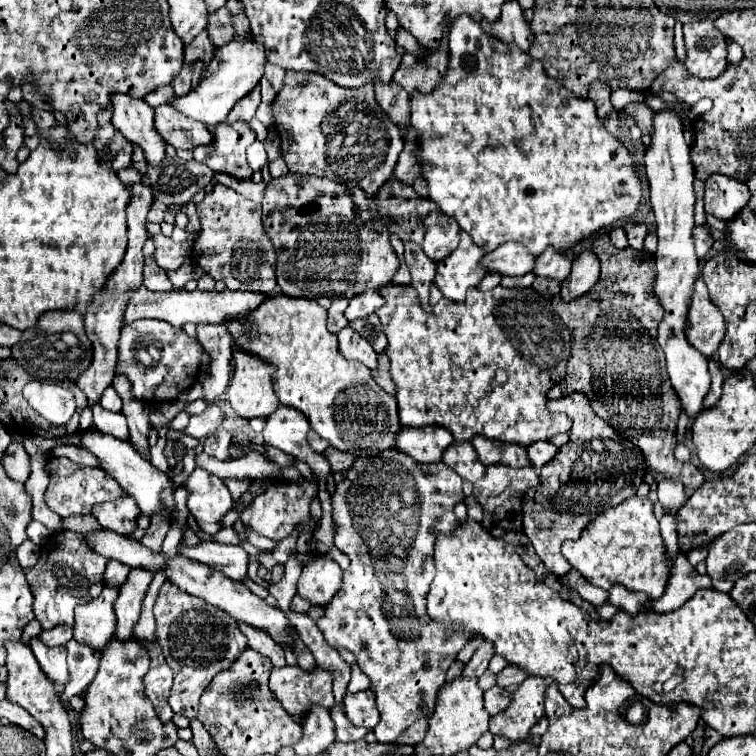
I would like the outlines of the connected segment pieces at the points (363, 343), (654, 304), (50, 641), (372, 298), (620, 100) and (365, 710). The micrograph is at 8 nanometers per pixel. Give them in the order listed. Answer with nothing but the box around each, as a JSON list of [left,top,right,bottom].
[[338,326,378,370],[548,234,704,496],[40,626,72,648],[346,290,384,322],[612,88,644,110],[344,690,380,730]]

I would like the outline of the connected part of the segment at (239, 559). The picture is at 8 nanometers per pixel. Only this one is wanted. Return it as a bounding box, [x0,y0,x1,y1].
[178,542,248,582]

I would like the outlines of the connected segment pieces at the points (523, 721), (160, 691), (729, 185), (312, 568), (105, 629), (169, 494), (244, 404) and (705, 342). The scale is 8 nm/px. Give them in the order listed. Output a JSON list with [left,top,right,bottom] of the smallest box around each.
[[490,676,544,742],[134,636,172,722],[704,174,750,222],[298,556,342,606],[74,584,118,650],[80,432,176,522],[228,346,278,418],[684,276,724,358]]

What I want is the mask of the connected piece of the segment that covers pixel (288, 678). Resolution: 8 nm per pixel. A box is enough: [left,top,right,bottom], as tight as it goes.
[270,666,334,724]

